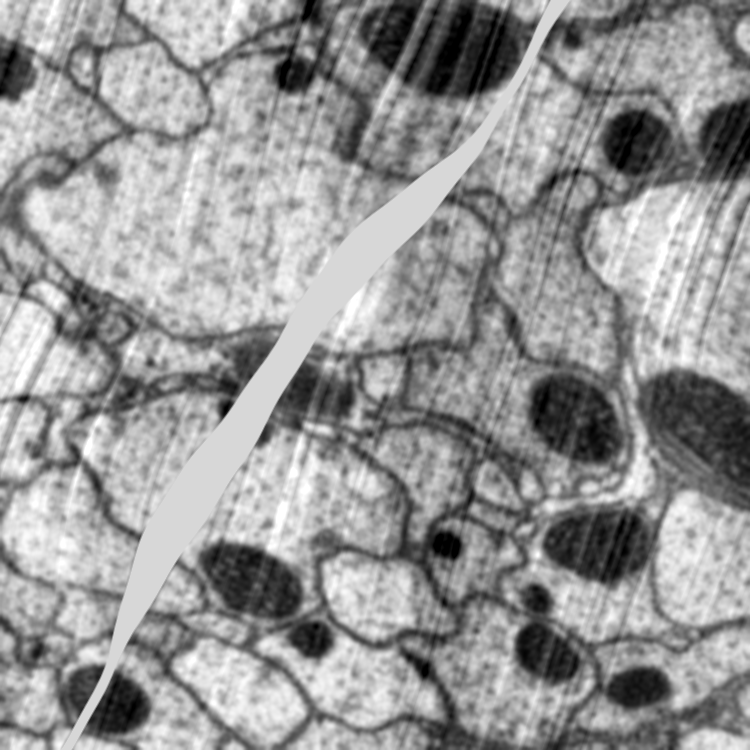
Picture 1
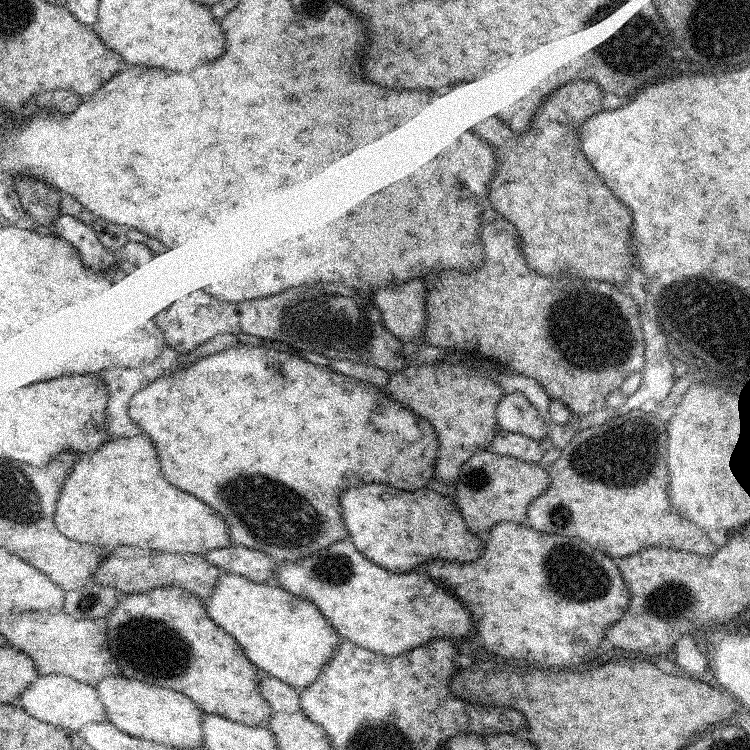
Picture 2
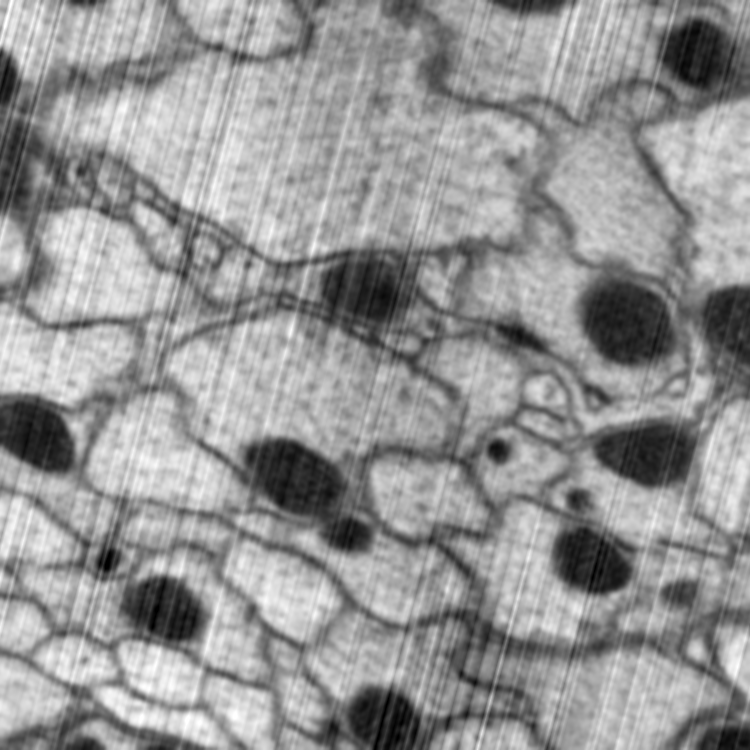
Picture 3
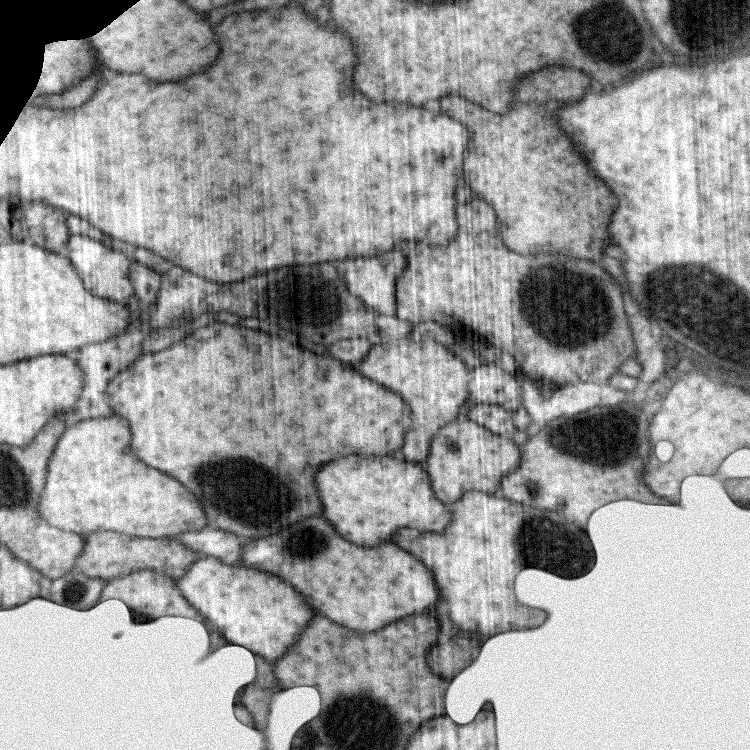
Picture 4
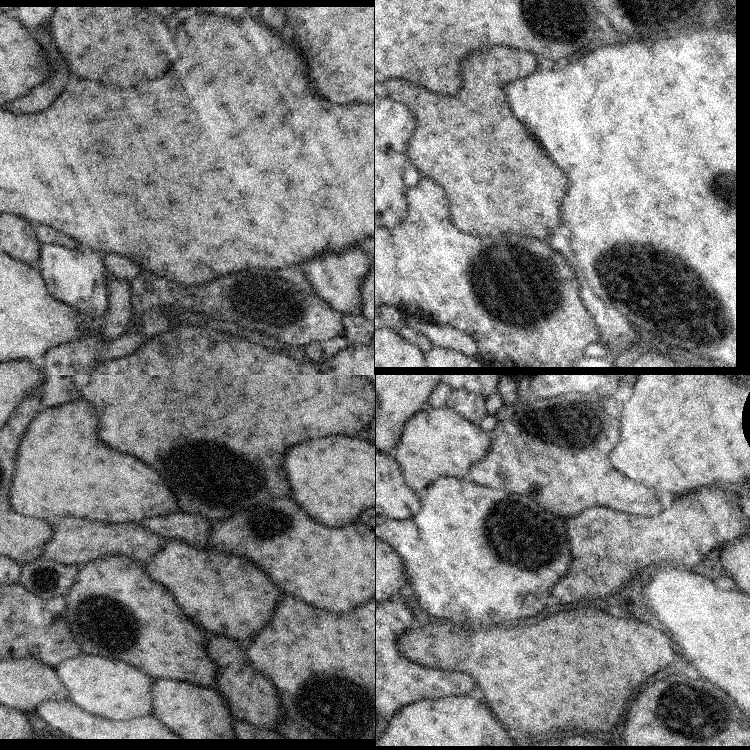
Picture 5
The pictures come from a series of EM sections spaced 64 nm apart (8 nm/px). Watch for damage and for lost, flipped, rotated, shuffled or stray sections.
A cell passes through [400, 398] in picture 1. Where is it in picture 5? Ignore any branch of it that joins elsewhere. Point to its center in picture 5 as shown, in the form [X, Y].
[337, 278]

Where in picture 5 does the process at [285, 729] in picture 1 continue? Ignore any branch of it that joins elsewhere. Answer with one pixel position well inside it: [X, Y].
[228, 595]

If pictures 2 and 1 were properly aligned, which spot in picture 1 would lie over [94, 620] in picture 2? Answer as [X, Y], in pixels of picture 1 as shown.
[42, 668]

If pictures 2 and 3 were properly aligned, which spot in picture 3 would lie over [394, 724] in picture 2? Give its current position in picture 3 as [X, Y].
[402, 698]

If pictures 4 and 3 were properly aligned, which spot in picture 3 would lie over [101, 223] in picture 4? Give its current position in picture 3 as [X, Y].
[166, 193]

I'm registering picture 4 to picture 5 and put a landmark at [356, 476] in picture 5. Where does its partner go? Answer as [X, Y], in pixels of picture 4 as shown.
[380, 494]

